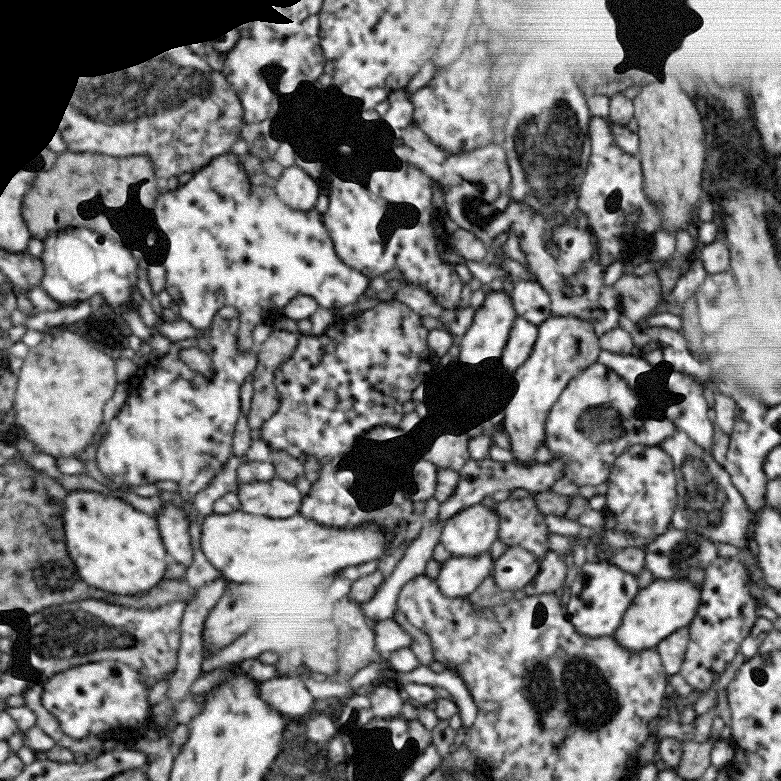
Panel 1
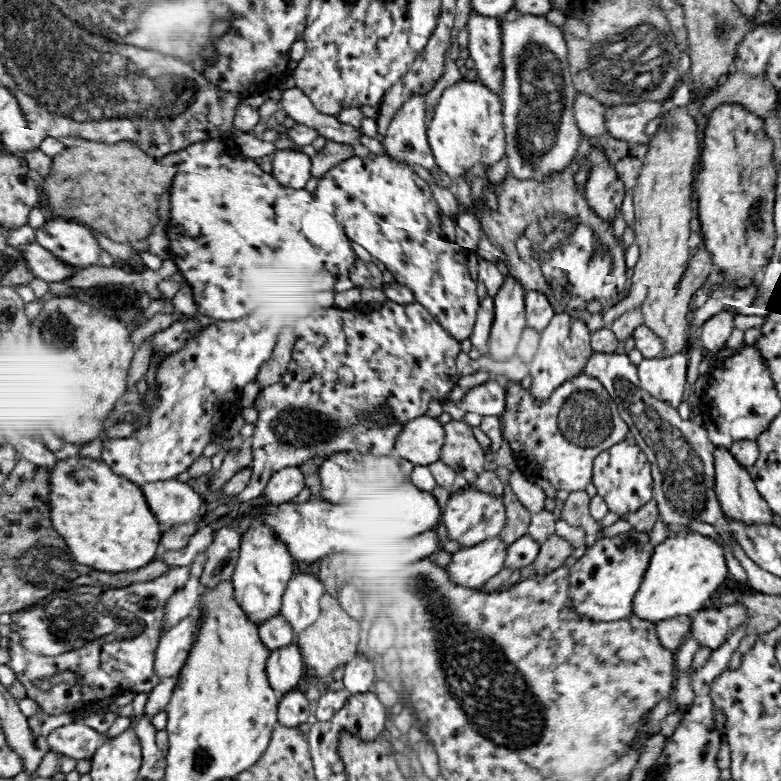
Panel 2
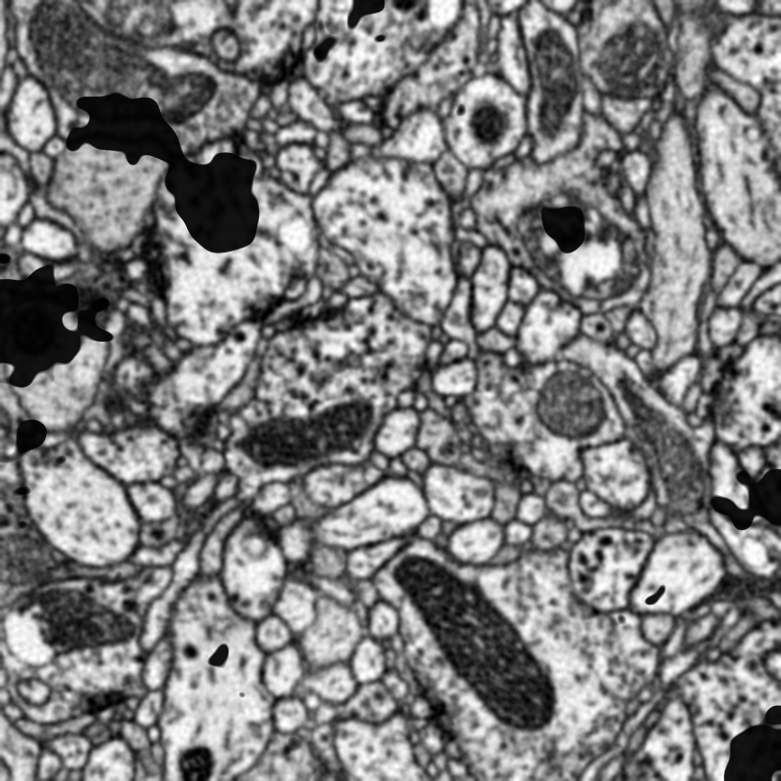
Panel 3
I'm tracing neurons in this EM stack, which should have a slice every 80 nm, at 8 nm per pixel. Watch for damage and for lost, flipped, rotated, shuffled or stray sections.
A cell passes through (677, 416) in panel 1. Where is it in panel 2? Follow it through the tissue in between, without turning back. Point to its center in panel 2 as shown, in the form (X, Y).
(665, 379)

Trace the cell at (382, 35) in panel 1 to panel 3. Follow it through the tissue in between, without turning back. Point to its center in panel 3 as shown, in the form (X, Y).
(392, 0)

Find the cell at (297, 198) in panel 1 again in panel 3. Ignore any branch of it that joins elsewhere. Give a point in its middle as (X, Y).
(297, 164)

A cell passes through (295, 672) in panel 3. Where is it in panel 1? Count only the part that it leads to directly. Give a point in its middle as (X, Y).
(290, 696)

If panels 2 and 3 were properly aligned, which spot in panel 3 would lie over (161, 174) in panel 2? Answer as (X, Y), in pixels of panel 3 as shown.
(152, 174)

